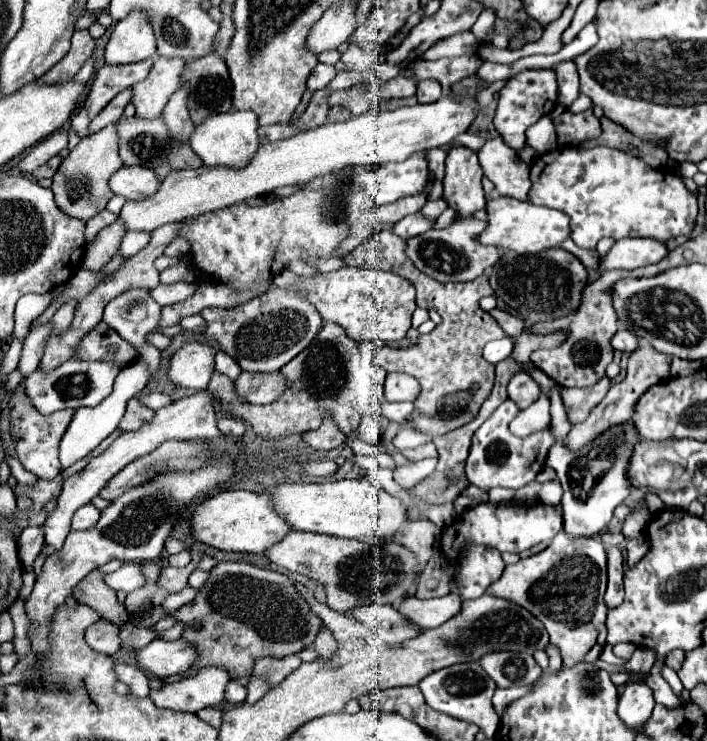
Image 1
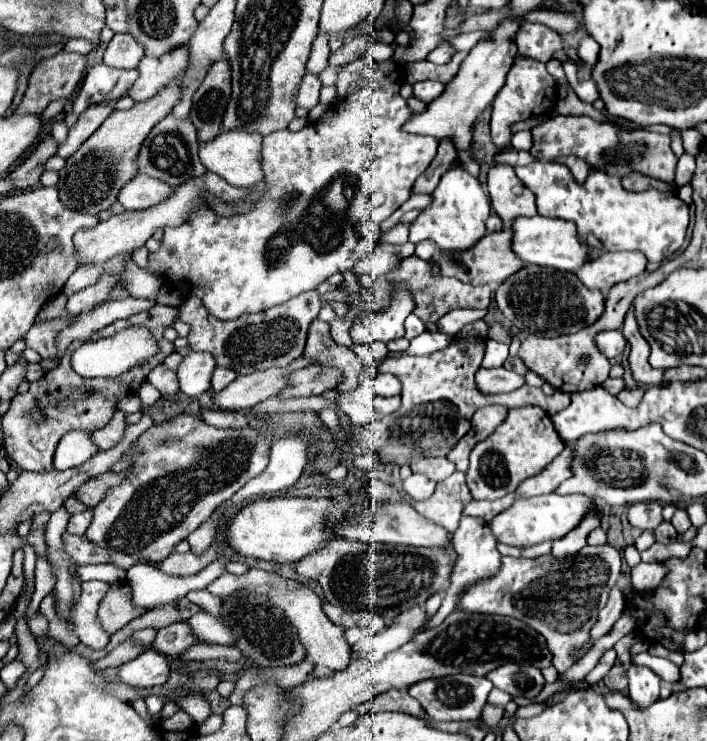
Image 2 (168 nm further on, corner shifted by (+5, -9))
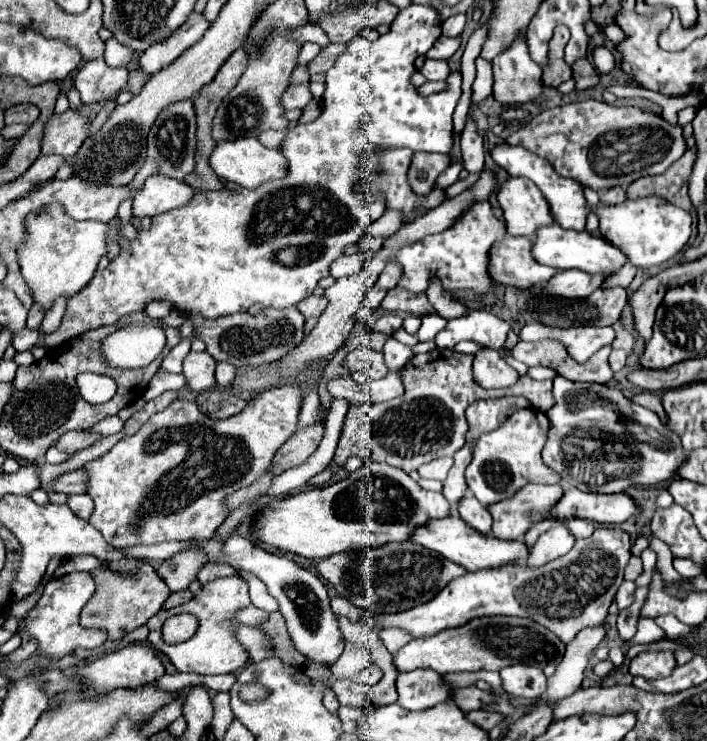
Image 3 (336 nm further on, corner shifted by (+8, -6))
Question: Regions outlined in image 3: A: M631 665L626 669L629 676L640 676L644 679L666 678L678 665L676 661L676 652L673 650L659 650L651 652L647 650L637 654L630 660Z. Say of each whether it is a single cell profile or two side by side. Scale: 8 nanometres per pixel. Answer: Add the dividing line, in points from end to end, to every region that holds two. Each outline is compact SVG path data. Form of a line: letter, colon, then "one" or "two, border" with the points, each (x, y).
A: one

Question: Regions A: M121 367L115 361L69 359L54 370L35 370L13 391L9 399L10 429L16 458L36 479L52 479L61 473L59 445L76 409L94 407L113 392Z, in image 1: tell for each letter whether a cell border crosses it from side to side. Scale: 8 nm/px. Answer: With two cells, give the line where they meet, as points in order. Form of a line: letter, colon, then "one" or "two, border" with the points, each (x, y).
A: two, border (23, 382), (28, 398), (40, 413), (50, 413), (66, 407), (75, 409)

